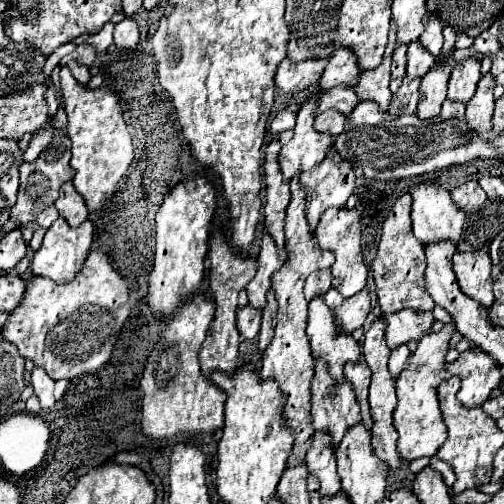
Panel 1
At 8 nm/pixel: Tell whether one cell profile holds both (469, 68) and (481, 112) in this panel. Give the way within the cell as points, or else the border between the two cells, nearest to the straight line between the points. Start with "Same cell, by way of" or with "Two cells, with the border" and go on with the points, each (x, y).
Two cells, with the border (466, 103), (475, 95), (477, 84), (479, 83), (479, 80), (482, 77)

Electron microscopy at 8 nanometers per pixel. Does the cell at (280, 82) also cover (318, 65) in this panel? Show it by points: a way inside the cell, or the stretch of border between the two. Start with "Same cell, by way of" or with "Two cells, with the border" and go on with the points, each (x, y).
Same cell, by way of (298, 75)

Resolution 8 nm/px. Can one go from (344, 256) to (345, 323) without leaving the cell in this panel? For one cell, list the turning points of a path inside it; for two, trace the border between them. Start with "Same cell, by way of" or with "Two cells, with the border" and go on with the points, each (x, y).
Two cells, with the border (332, 287), (336, 288), (339, 294), (344, 297), (354, 296), (357, 292), (361, 292), (363, 288), (367, 287)

